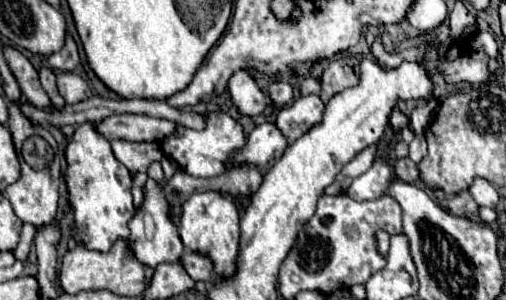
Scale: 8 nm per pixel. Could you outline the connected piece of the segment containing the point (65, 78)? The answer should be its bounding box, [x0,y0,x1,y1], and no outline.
[57,73,93,103]

